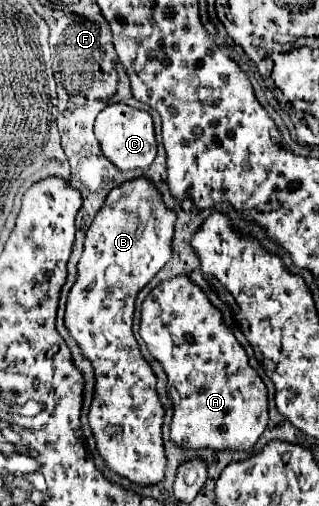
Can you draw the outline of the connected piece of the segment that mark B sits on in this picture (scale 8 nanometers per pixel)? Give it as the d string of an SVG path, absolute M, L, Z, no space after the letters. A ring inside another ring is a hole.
M139 177L135 181L123 183L121 187L115 187L87 231L85 249L77 265L77 281L71 287L71 293L67 299L67 311L65 311L65 327L69 335L77 341L81 355L91 361L95 371L95 391L93 391L93 401L91 401L87 419L97 443L97 451L103 457L109 471L141 487L157 485L165 479L167 459L165 459L165 449L161 439L161 423L163 423L165 411L157 397L157 389L155 389L157 379L151 367L147 365L147 361L141 357L139 345L131 331L133 303L137 293L147 285L147 281L151 281L153 275L169 261L173 225L175 225L175 213L165 209L159 193L147 179ZM143 199L149 199L151 203L151 215L149 215L149 221L145 223L137 215L139 203Z

